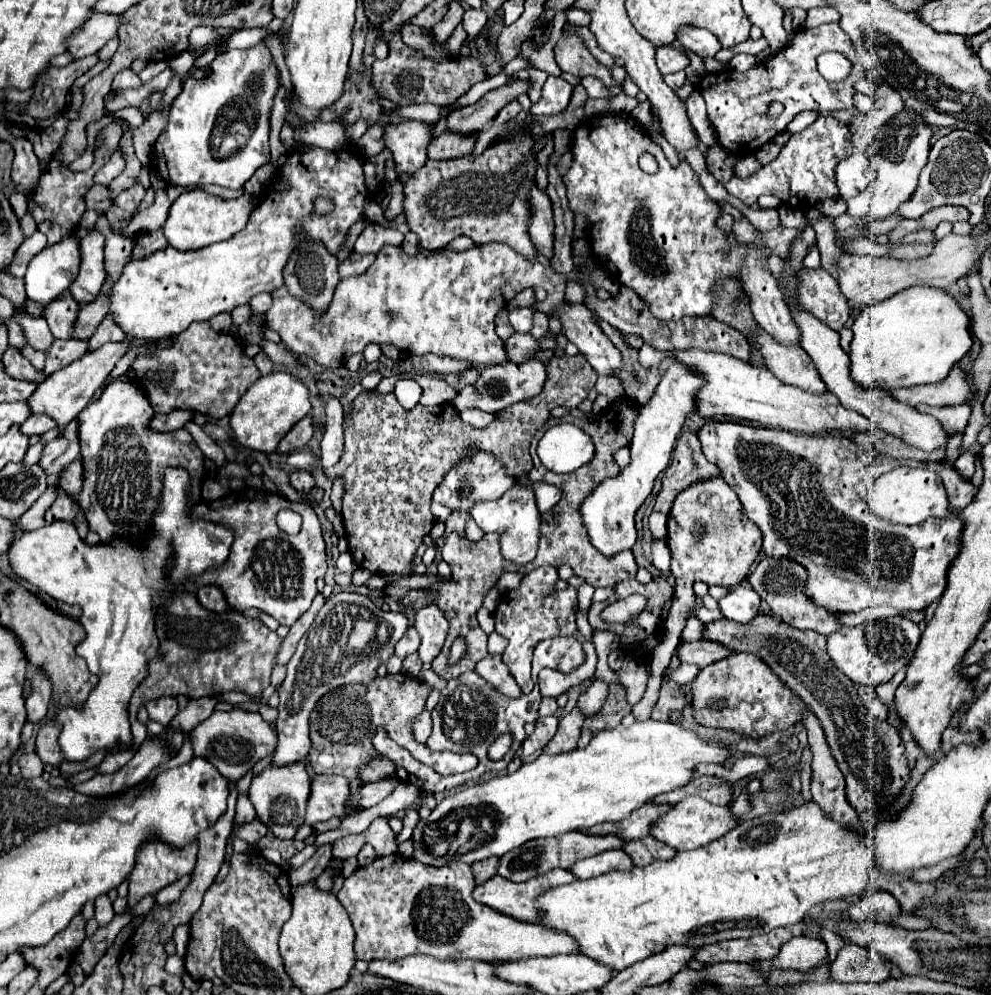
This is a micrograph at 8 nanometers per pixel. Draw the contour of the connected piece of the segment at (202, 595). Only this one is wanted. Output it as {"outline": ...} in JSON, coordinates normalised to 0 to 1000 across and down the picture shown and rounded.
{"outline":[[[207,588],[207,590],[201,590],[199,592],[199,602],[203,604],[203,608],[215,616],[225,616],[229,614],[229,606],[227,606],[227,600],[223,596],[223,592],[219,590],[213,590],[213,588]]]}

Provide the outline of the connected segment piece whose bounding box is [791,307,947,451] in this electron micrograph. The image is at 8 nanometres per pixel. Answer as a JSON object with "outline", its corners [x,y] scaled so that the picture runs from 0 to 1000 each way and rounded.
{"outline":[[[798,309],[798,319],[800,319],[802,327],[808,333],[808,349],[812,351],[812,355],[824,367],[824,373],[826,373],[830,385],[835,387],[835,391],[839,395],[843,395],[847,399],[847,403],[851,407],[855,407],[855,411],[861,411],[861,413],[873,417],[877,423],[881,423],[881,427],[885,427],[893,435],[899,435],[899,437],[911,441],[915,447],[927,449],[931,453],[941,453],[941,451],[946,451],[946,449],[956,445],[956,435],[950,431],[950,427],[948,427],[948,423],[943,419],[927,415],[925,411],[921,411],[921,409],[917,409],[913,405],[901,403],[891,391],[885,391],[885,389],[877,391],[873,387],[865,387],[859,381],[857,359],[847,347],[847,335],[845,333],[841,333],[832,325],[824,323],[818,315],[812,315],[806,309]]]}

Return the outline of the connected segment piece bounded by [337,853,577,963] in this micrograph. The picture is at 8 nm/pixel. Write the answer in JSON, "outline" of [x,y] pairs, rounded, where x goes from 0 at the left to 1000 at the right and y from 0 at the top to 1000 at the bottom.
{"outline":[[[403,857],[380,861],[376,867],[358,873],[358,877],[346,887],[346,893],[340,897],[340,904],[352,918],[360,944],[358,960],[366,966],[376,964],[405,964],[411,960],[429,958],[445,966],[455,964],[481,964],[481,966],[514,966],[514,964],[534,964],[534,962],[556,962],[566,958],[582,958],[582,948],[570,940],[560,938],[538,928],[526,928],[518,922],[506,920],[489,910],[477,906],[475,897],[479,893],[475,871],[469,867],[457,867],[449,871],[433,871],[411,863]]]}

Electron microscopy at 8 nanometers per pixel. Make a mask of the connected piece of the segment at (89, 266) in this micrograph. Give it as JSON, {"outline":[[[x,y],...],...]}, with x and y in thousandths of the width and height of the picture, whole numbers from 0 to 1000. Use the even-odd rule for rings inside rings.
{"outline":[[[98,232],[82,240],[82,270],[74,280],[74,286],[70,286],[70,292],[80,307],[96,303],[108,280],[104,250],[106,238]]]}

